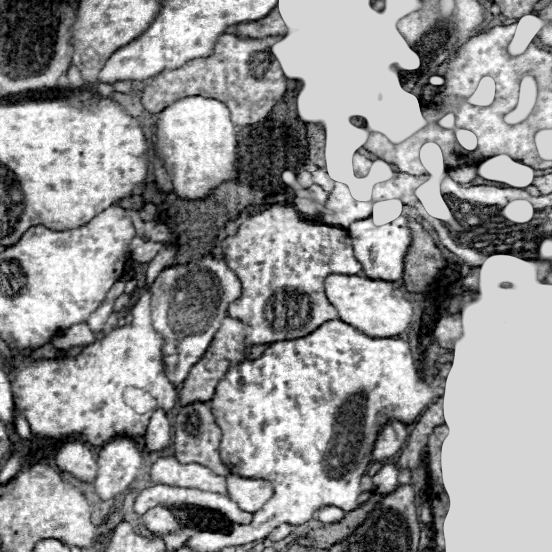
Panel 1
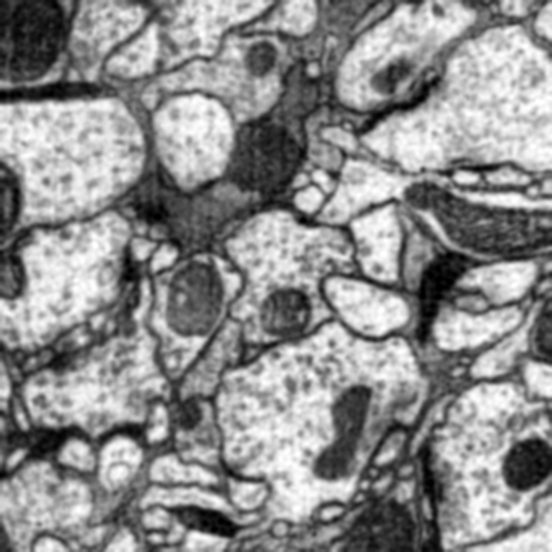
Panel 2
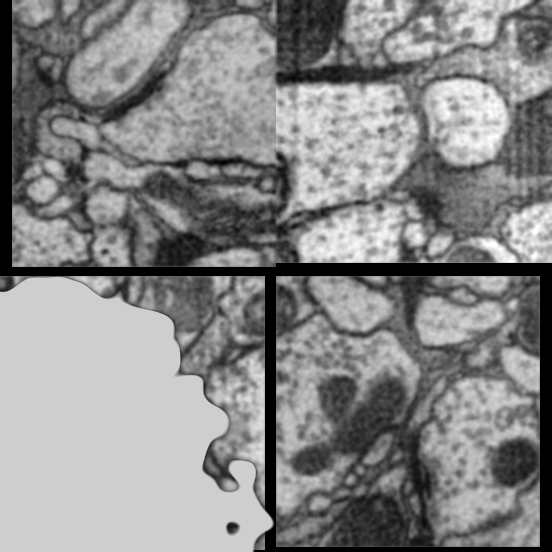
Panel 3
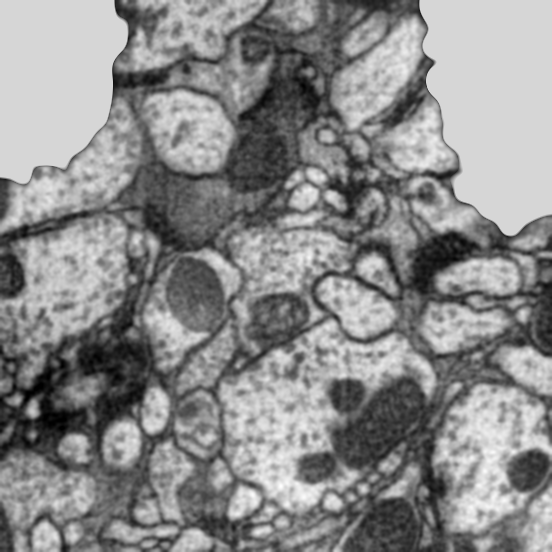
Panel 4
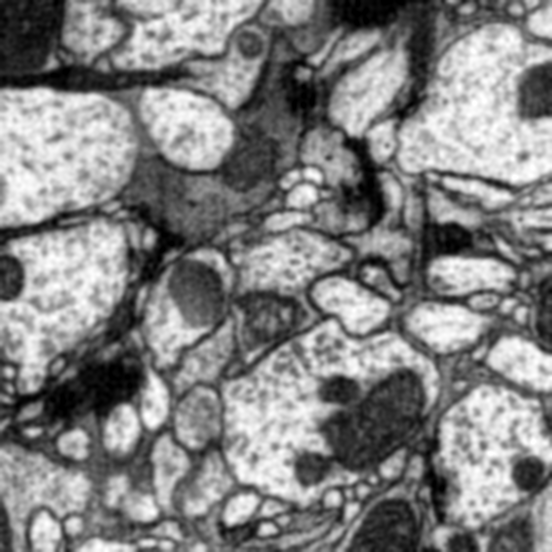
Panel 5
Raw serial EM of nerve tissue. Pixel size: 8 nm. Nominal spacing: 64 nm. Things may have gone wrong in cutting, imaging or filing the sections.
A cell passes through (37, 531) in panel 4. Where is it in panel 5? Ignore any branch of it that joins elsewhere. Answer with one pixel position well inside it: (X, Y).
(45, 533)

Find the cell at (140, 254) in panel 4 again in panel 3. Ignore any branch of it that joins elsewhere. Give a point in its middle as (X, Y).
(415, 236)

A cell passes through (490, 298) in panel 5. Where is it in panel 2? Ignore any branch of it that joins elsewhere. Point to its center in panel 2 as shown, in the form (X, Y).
(476, 303)

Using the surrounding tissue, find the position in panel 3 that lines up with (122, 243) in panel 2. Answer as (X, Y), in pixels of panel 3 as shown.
(397, 230)

